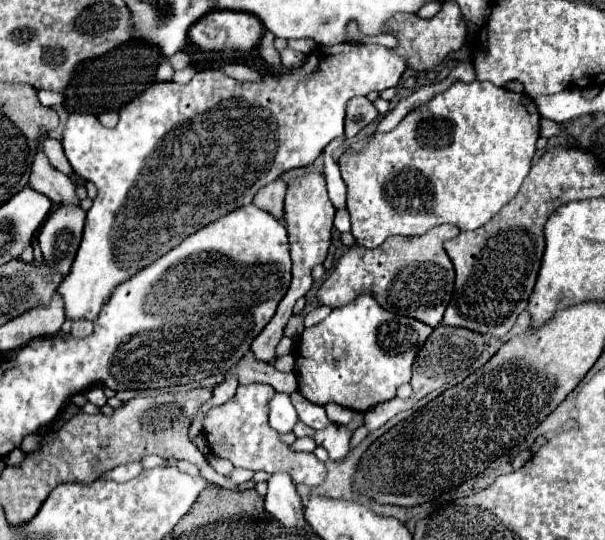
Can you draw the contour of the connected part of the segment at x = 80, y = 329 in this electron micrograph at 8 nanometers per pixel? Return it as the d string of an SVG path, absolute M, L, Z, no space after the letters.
M79 319L79 321L75 321L73 327L71 327L71 335L73 335L75 339L83 339L83 337L87 337L87 335L91 335L91 333L93 333L93 323L91 323L91 321Z

